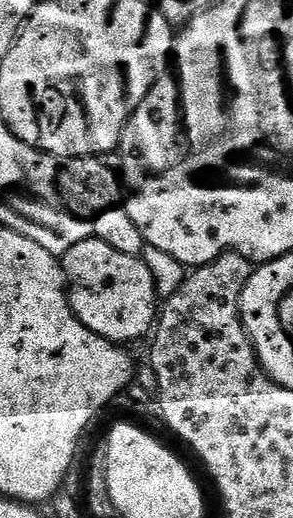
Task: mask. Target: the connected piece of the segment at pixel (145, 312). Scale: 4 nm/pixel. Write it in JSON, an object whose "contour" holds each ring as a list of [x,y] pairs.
{"contour":[[[92,236],[70,247],[59,263],[64,269],[72,313],[94,335],[128,347],[131,341],[140,341],[153,332],[158,320],[156,277],[140,257],[122,255],[122,251],[114,251],[114,247]]]}

